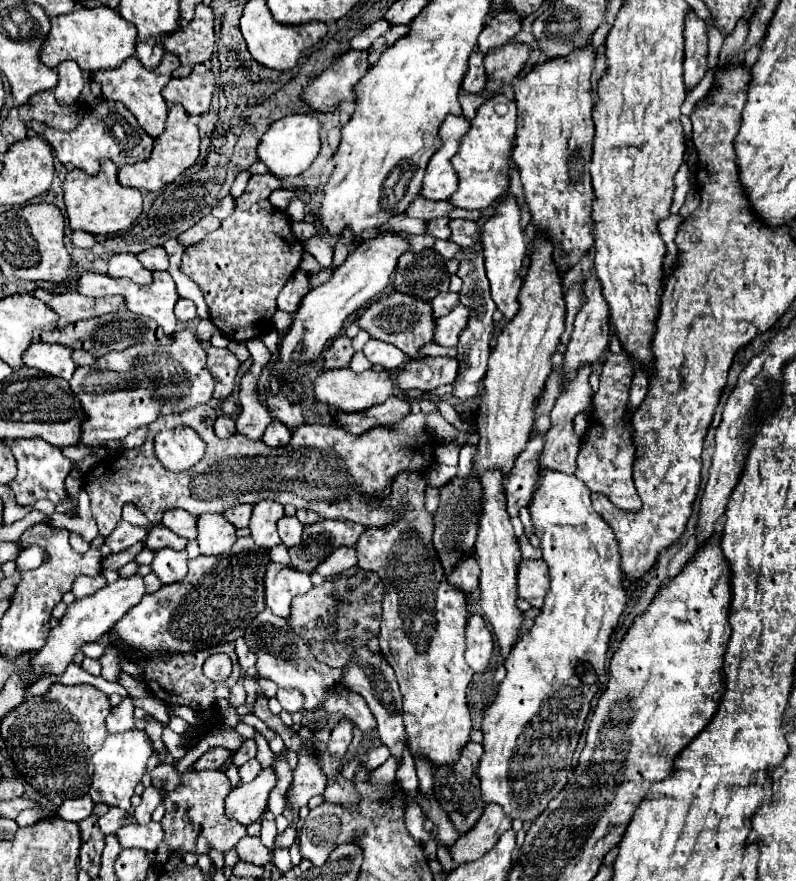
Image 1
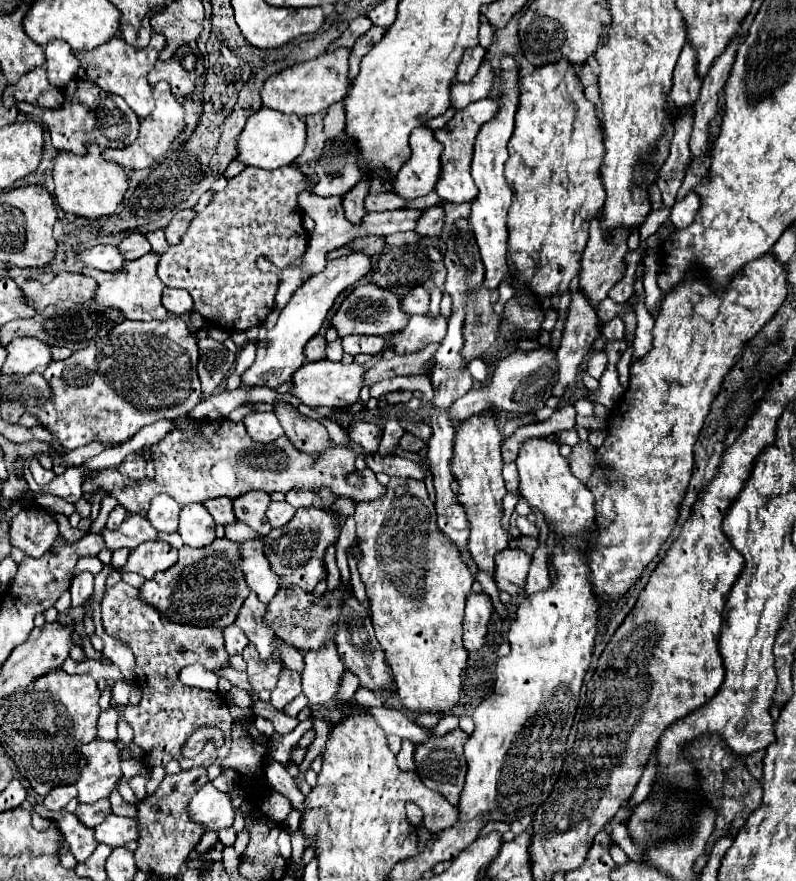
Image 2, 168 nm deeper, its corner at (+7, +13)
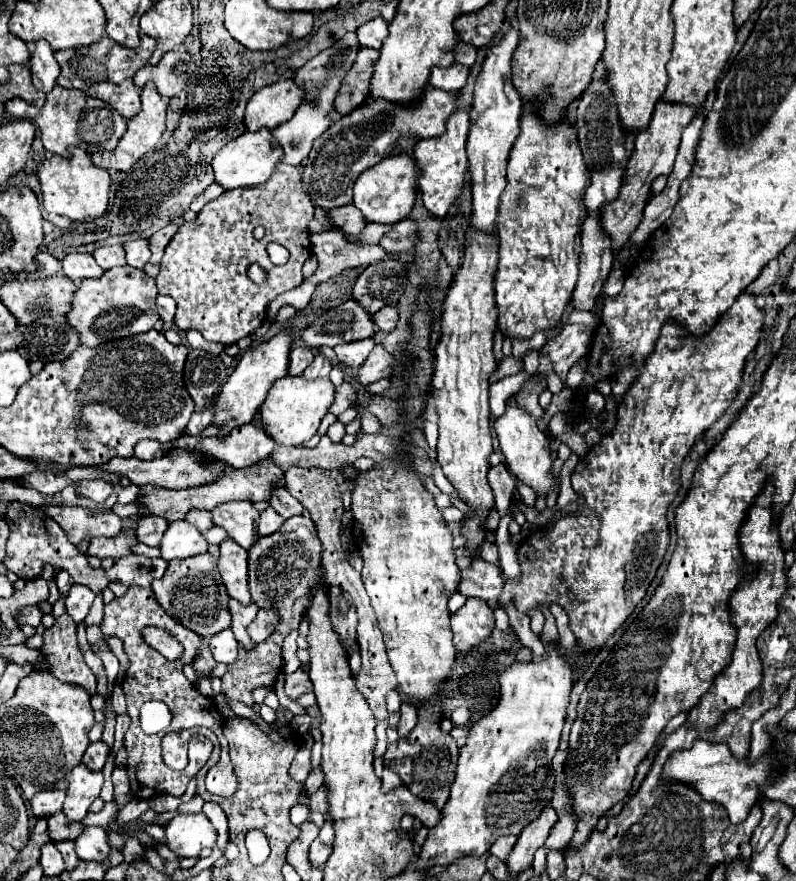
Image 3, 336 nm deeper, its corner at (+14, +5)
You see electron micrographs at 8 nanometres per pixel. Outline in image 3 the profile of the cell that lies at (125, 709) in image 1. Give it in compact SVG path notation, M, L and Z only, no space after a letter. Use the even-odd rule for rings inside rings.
M98 741L98 743L90 743L90 747L84 753L82 763L86 763L86 767L90 767L90 771L102 771L106 759L108 759L108 747L102 741Z

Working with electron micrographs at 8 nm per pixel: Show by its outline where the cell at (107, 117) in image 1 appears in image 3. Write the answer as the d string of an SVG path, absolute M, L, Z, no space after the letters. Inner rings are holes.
M60 85L46 93L44 107L32 107L28 117L38 125L44 149L56 155L66 155L66 149L70 145L80 147L86 153L112 151L126 131L124 117L110 103L90 95L82 95L82 91L76 89L68 91Z

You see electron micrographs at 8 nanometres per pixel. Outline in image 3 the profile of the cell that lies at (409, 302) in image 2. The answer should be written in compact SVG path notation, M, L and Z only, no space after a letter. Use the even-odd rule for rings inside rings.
M384 307L382 311L374 313L372 319L374 319L374 325L376 325L378 331L390 333L390 331L396 329L396 323L398 323L398 311L396 311L396 307Z

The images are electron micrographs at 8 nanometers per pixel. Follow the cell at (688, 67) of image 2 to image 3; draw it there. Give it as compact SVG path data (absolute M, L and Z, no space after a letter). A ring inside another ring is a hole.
M658 101L650 125L636 135L636 147L634 147L634 153L628 161L626 181L622 183L618 199L614 203L608 203L602 209L602 229L604 229L606 235L610 235L614 251L618 251L620 247L626 245L626 241L632 235L634 227L638 227L638 223L642 221L642 211L644 211L652 181L660 175L670 175L676 153L678 153L682 131L688 127L690 119L694 119L694 113L696 113L694 107L670 105L670 103Z

